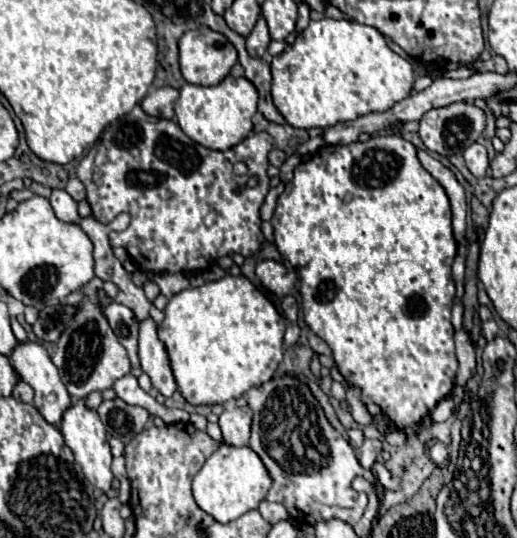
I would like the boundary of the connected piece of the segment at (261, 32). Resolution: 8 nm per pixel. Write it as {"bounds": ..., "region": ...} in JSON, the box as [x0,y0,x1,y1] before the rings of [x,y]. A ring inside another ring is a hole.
{"bounds":[246,16,270,58],"region":[[[260,16],[254,30],[250,32],[250,36],[246,38],[246,50],[252,58],[262,58],[262,54],[266,52],[270,44],[270,34],[268,34],[268,26],[266,20]]]}

